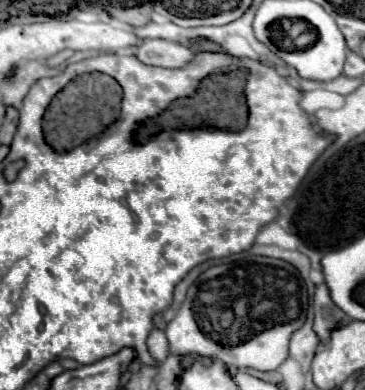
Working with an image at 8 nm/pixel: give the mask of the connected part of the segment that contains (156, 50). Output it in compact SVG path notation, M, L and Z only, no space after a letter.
M143 40L143 44L137 48L135 56L149 66L161 66L161 68L181 68L189 60L193 60L193 52L187 46L169 42L169 40Z

